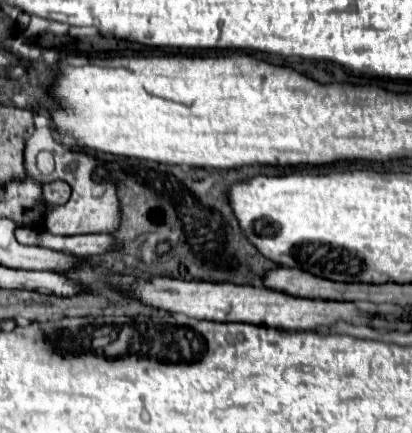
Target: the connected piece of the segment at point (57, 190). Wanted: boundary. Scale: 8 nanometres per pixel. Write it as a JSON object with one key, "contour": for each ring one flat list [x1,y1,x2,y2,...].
{"contour":[[50,182,44,186,44,196,50,204,66,204,70,198,70,186,66,182]]}

